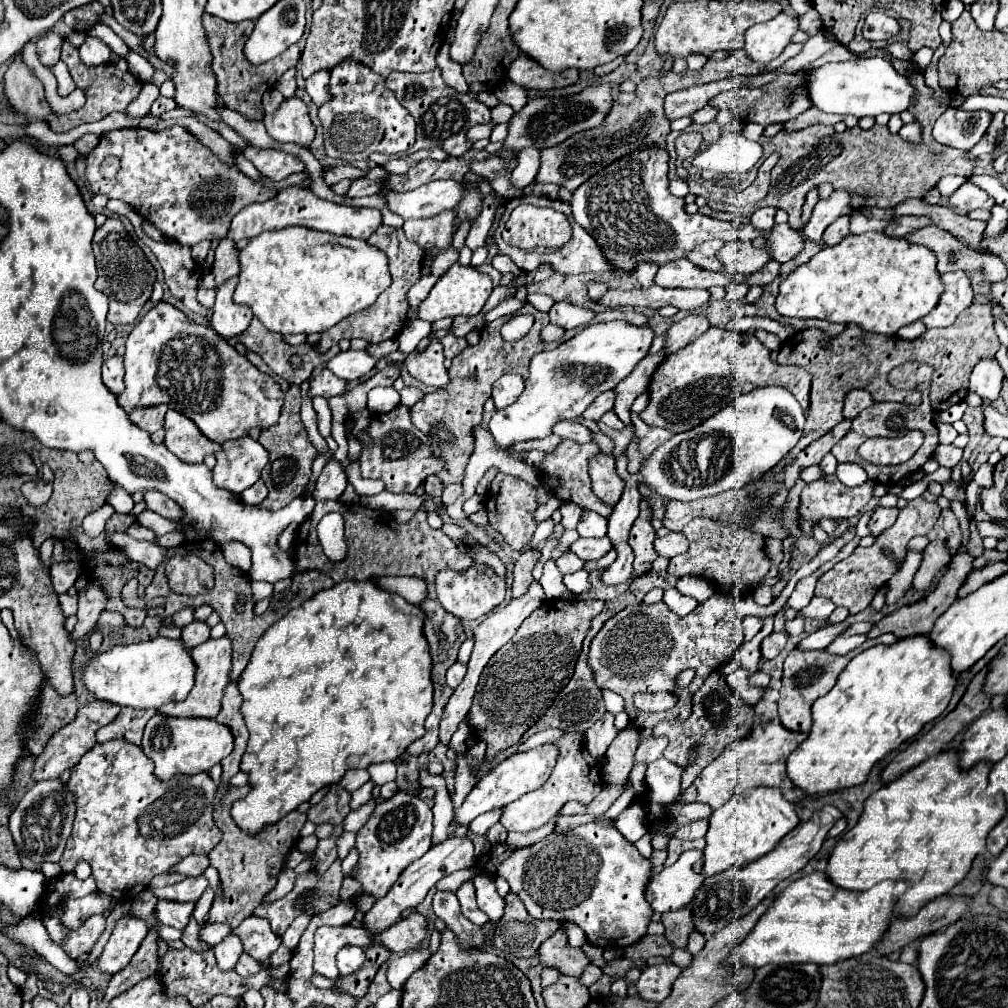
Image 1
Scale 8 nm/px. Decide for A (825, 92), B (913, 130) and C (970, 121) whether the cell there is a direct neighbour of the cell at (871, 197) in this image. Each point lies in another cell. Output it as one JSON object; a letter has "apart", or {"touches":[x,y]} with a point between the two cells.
{"A":{"touches":[914,92]},"B":{"touches":[908,140]},"C":{"touches":[940,142]}}

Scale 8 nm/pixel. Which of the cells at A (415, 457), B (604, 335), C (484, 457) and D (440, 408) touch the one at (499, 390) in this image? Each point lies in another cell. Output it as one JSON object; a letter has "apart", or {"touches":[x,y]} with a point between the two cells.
{"A":"apart","B":{"touches":[515,399]},"C":"apart","D":{"touches":[504,374]}}

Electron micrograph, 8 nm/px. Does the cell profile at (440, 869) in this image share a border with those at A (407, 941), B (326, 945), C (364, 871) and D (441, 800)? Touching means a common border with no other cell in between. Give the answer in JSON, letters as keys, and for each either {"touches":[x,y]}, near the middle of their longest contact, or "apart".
{"A":{"touches":[389,926]},"B":{"touches":[370,930]},"C":{"touches":[404,870]},"D":{"touches":[441,841]}}

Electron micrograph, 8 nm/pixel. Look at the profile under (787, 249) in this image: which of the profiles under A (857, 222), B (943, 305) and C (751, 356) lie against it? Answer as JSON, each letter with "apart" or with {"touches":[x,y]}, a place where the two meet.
{"A":"apart","B":"apart","C":"apart"}

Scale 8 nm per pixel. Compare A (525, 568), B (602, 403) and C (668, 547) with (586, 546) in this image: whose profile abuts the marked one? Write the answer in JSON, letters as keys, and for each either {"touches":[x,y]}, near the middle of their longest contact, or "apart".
{"A":"apart","B":"apart","C":"apart"}

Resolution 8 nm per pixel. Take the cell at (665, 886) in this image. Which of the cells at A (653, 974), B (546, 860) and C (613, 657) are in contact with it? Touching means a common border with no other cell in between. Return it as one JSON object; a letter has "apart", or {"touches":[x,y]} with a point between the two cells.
{"A":"apart","B":{"touches":[645,894]},"C":"apart"}

